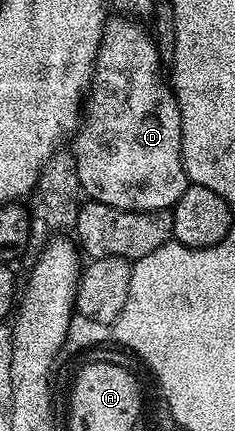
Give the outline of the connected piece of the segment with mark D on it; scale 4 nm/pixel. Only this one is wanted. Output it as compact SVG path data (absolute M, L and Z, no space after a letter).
M114 19L107 20L106 28L102 31L102 42L98 45L98 57L94 60L94 76L90 78L90 88L88 90L88 96L84 101L84 120L79 124L76 130L76 136L78 138L74 141L74 147L72 147L72 154L74 157L74 162L76 163L76 171L78 172L78 178L80 179L80 183L82 184L82 188L84 190L85 196L92 201L99 201L100 203L104 203L108 207L112 207L113 209L124 209L127 213L151 213L152 211L156 211L157 209L168 209L173 210L174 204L178 202L180 199L180 195L184 195L184 191L187 187L186 180L186 163L184 160L184 142L182 139L182 124L180 123L180 107L178 106L178 98L174 96L173 88L168 84L167 78L166 81L162 78L162 57L158 54L158 45L153 41L152 38L149 37L148 34L145 33L144 30L141 29L141 24L131 23L126 19L118 19L122 21L114 21Z

